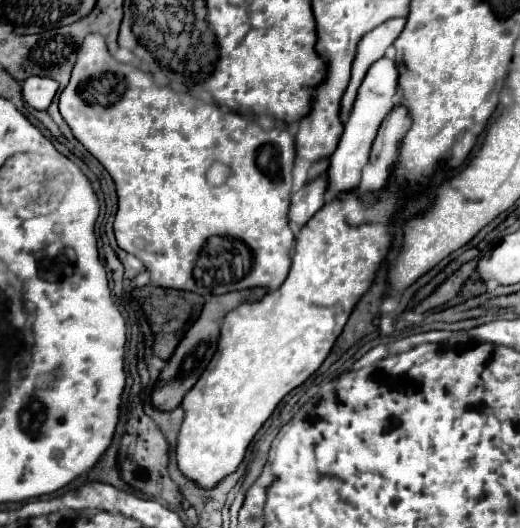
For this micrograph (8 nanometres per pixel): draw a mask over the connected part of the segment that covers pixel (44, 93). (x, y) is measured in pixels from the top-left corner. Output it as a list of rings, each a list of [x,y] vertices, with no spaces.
[[[31,76],[23,82],[23,100],[35,110],[47,110],[57,94],[57,82],[53,78]]]

